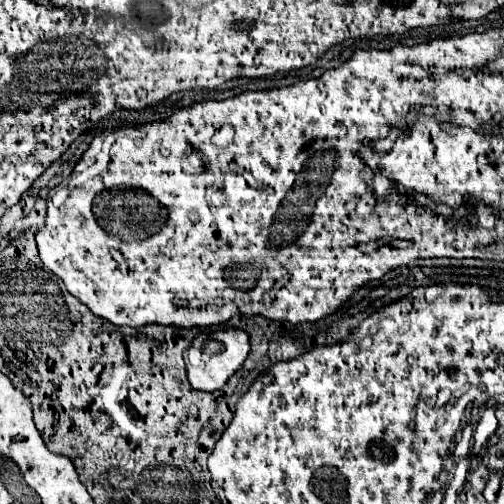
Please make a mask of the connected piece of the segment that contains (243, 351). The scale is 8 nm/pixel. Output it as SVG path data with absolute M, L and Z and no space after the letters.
M225 328L225 330L211 330L211 332L199 332L189 350L187 350L187 376L193 390L203 392L215 392L221 386L225 386L227 378L243 364L243 360L249 354L249 336L239 328Z

